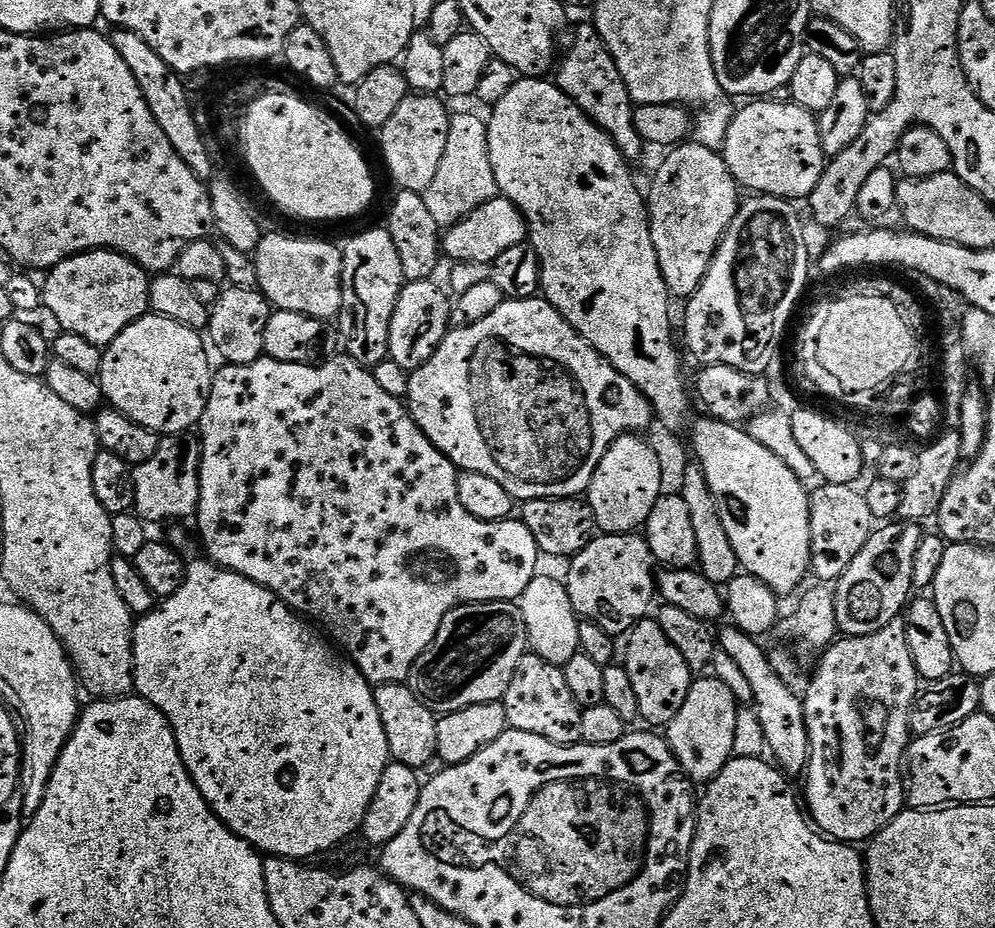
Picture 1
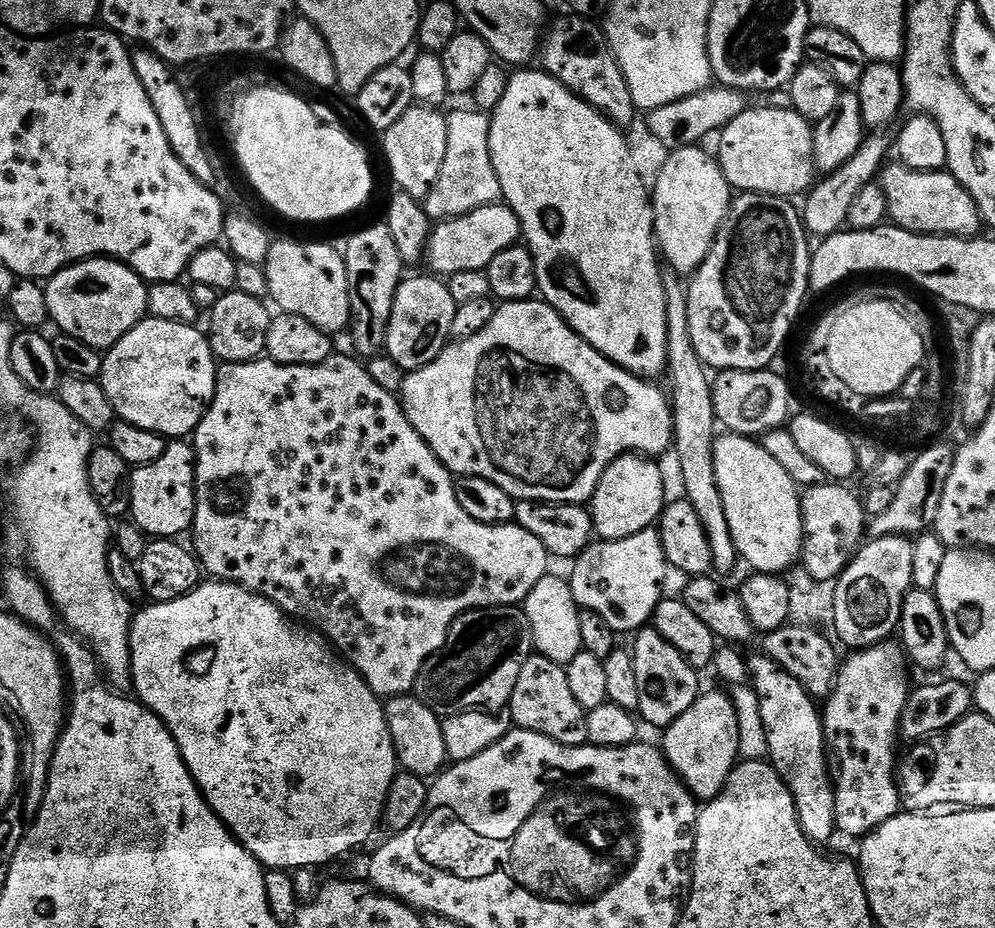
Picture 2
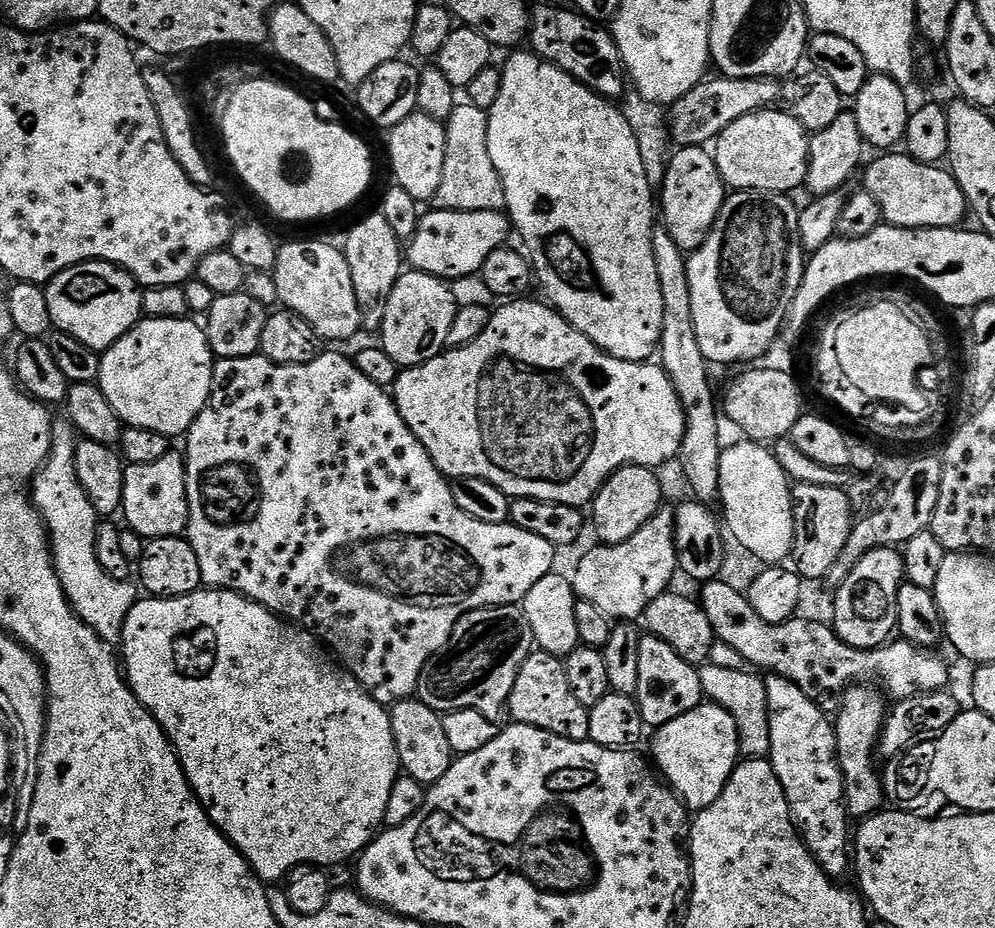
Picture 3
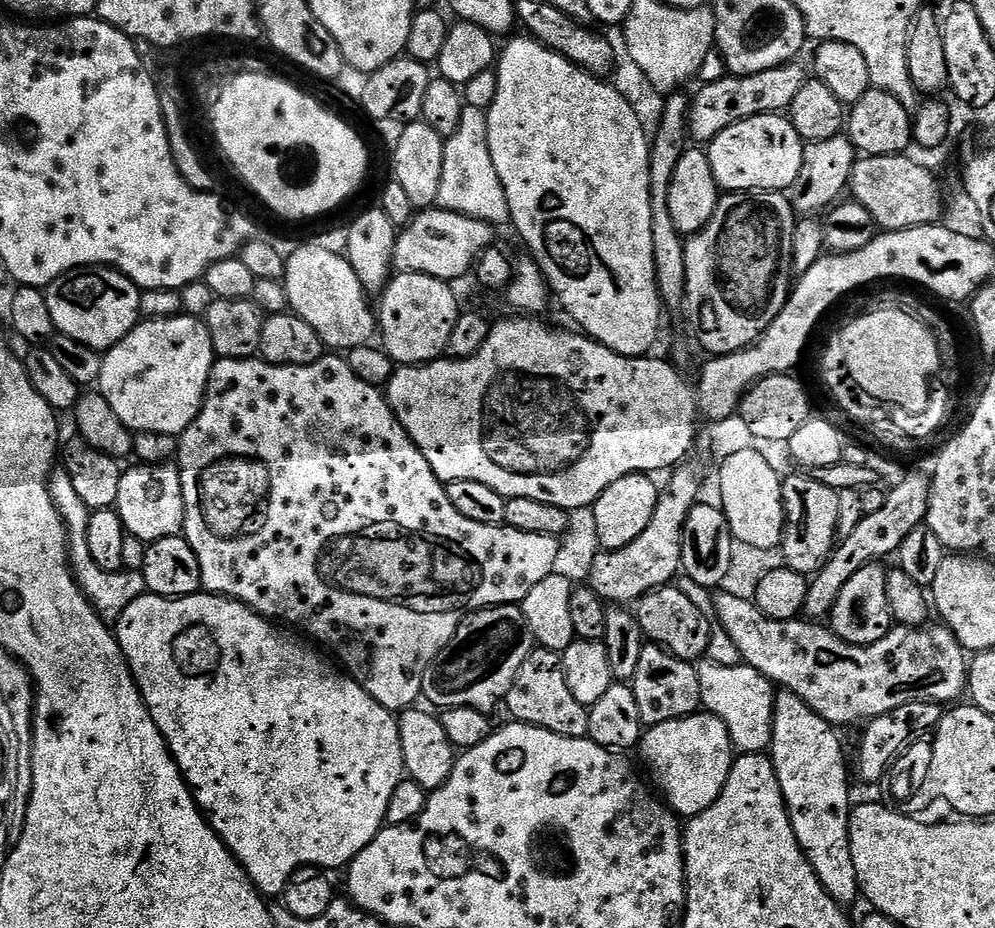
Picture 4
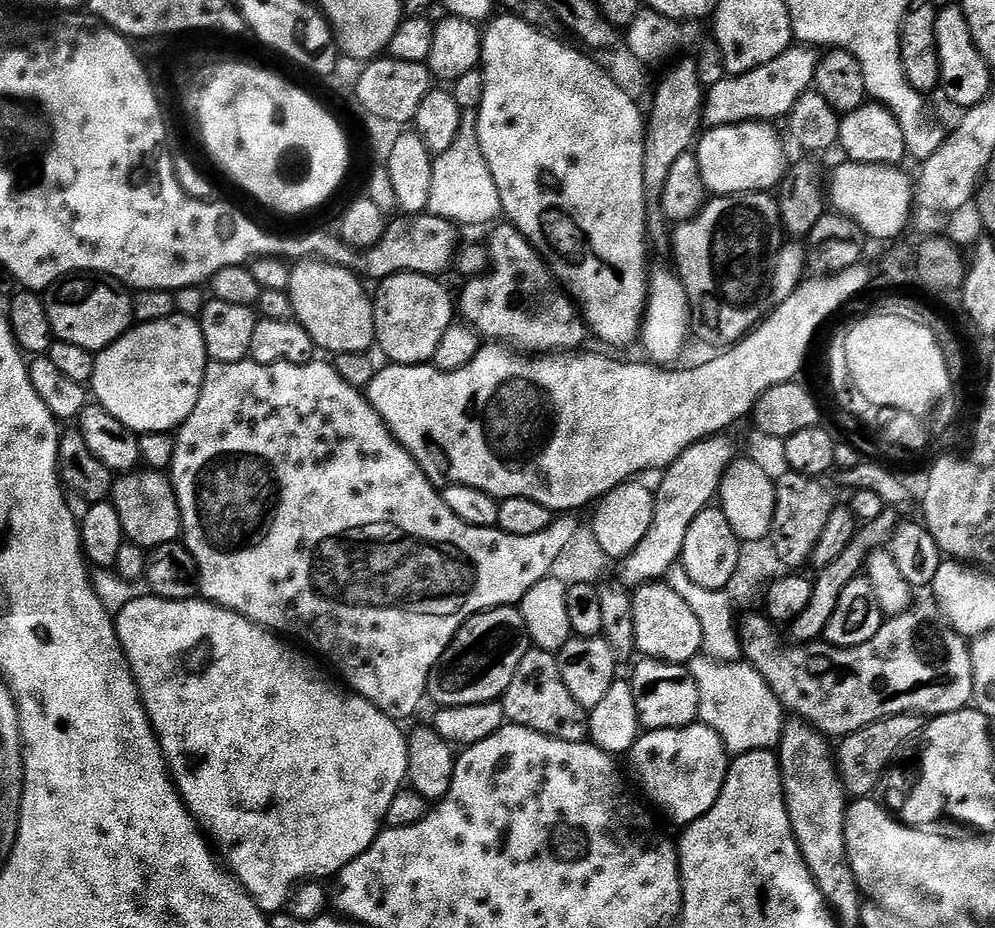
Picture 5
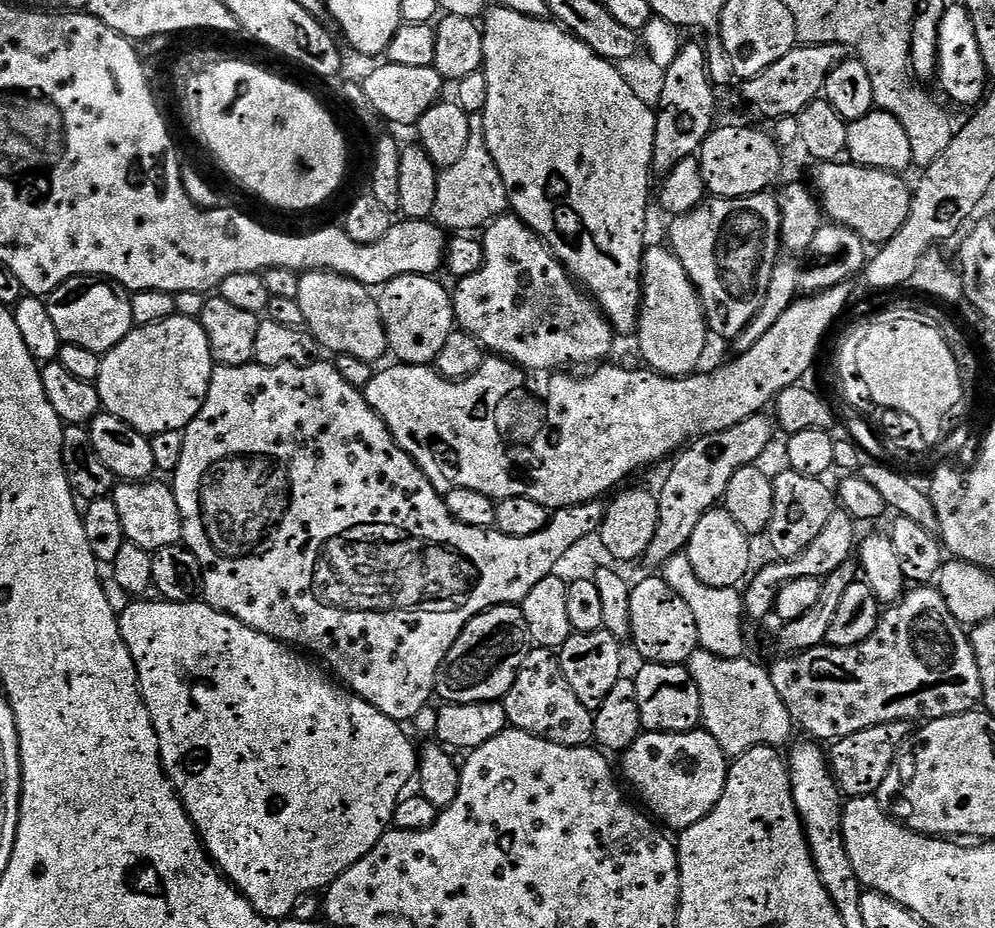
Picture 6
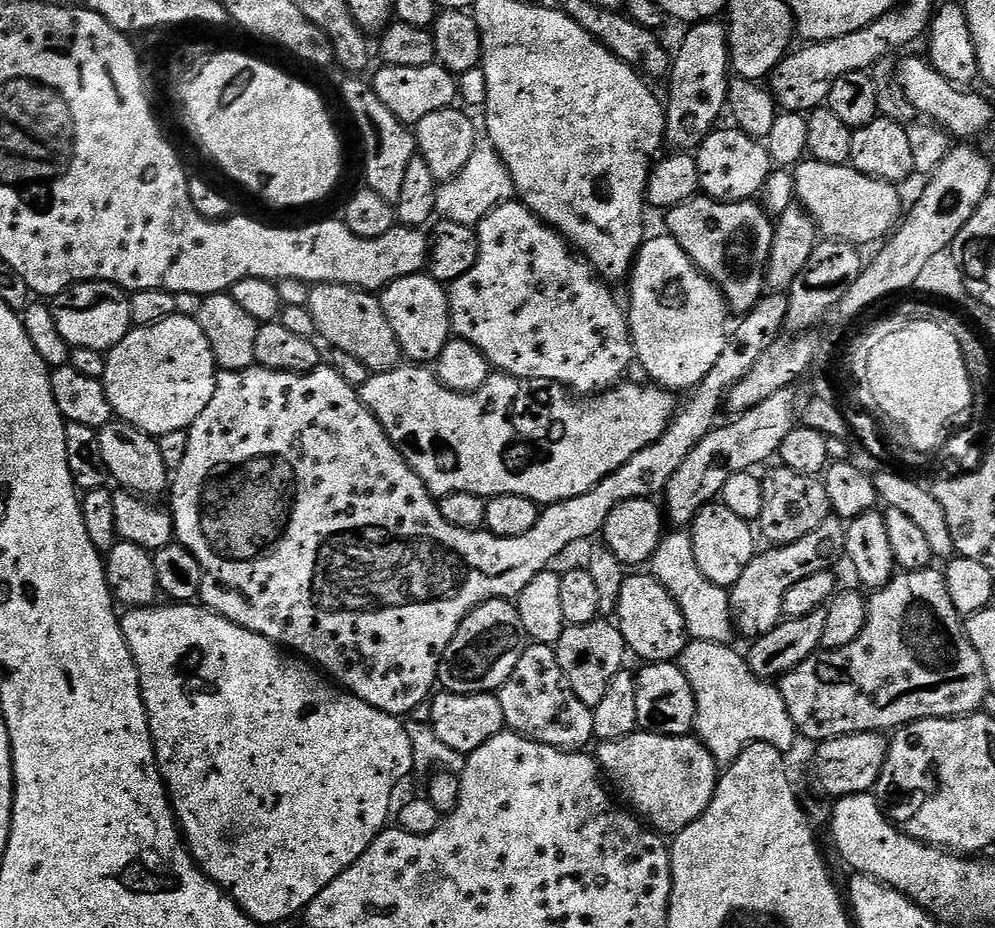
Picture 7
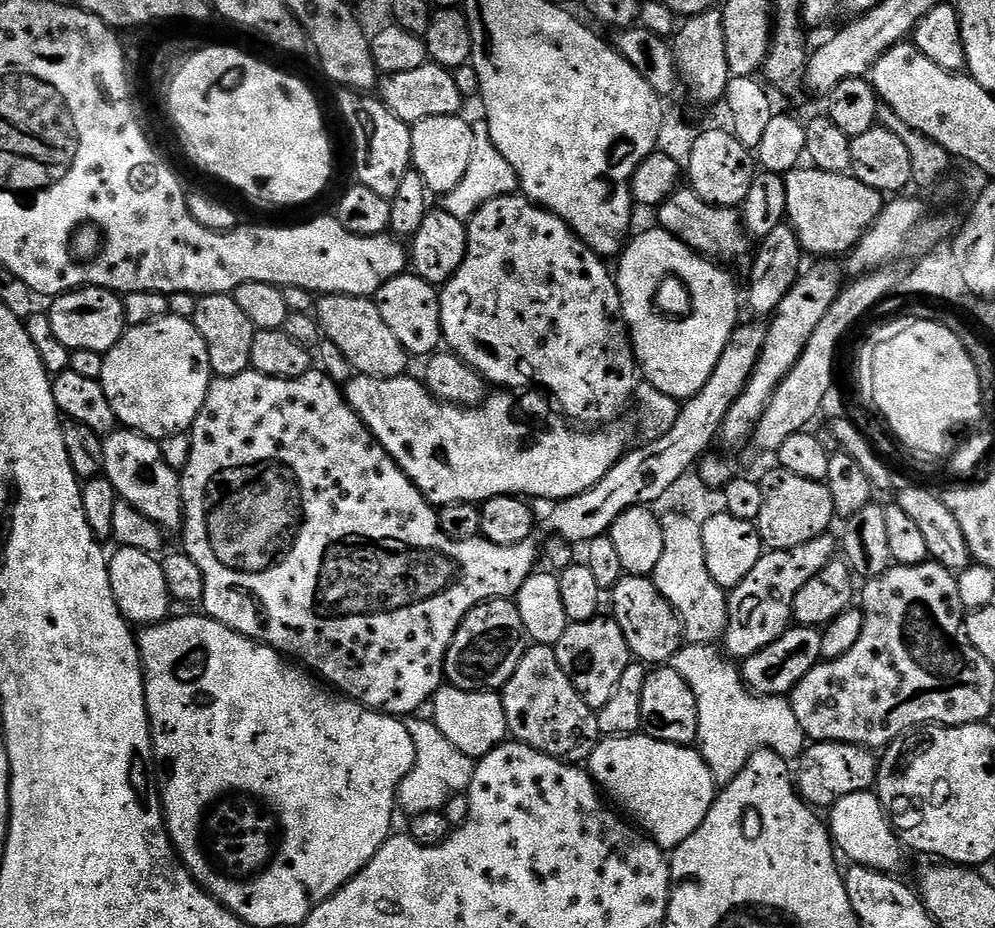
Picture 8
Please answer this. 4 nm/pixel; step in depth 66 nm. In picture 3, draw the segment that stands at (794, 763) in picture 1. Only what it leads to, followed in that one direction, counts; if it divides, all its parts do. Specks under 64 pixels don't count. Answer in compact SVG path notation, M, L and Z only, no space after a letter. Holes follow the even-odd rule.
M775 674L764 680L766 686L766 702L770 718L770 750L767 759L772 762L774 774L778 774L778 782L782 782L782 790L786 794L788 809L796 831L800 833L804 845L810 854L820 863L820 869L833 878L849 875L850 872L850 817L848 806L844 803L844 776L840 772L840 760L836 756L836 729L833 721L828 720L825 709L811 700L790 678L782 678Z

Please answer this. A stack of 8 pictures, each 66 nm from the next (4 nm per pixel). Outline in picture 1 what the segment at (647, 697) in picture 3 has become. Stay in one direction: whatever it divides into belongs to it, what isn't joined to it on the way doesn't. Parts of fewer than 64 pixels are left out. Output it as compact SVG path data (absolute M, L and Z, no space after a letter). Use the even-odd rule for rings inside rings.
M659 619L640 620L627 633L627 640L628 657L623 657L622 663L628 669L634 694L638 697L640 720L648 726L667 726L671 720L678 718L678 710L682 710L682 702L686 702L686 694L690 694L692 689L694 674L686 658L678 654L678 646L666 638L666 630L662 630Z

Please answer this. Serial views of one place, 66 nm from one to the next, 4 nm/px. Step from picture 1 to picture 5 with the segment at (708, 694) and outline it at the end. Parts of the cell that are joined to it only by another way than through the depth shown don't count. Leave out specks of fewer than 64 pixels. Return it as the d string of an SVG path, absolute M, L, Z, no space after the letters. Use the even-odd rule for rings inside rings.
M697 722L685 728L645 731L633 746L630 759L644 792L680 826L702 818L718 802L728 777L730 753L715 728Z

